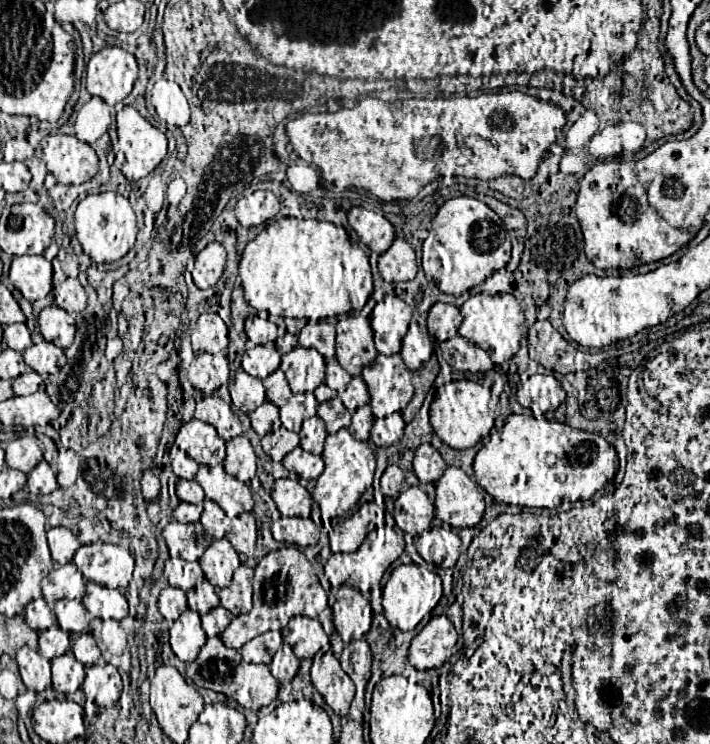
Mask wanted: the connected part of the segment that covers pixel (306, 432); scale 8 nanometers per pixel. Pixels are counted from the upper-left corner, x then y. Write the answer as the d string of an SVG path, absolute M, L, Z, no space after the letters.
M315 415L311 419L307 419L301 427L301 447L309 453L321 453L323 451L323 443L325 443L325 437L327 437L327 431L325 431L325 425L323 421Z

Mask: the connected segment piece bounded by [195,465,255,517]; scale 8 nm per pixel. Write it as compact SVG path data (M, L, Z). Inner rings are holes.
M201 465L195 479L203 487L205 497L215 501L229 517L239 517L253 511L255 503L251 497L251 489L235 477L227 475L223 465Z

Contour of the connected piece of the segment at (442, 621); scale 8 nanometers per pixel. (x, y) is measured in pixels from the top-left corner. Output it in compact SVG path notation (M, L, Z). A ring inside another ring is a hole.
M445 615L431 617L421 633L411 641L409 663L415 669L441 667L451 655L457 643L457 631Z

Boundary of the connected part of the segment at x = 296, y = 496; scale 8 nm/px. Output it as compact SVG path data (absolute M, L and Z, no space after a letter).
M277 479L271 489L271 497L281 511L281 515L287 517L309 517L311 513L311 495L305 487L301 487L293 479Z

